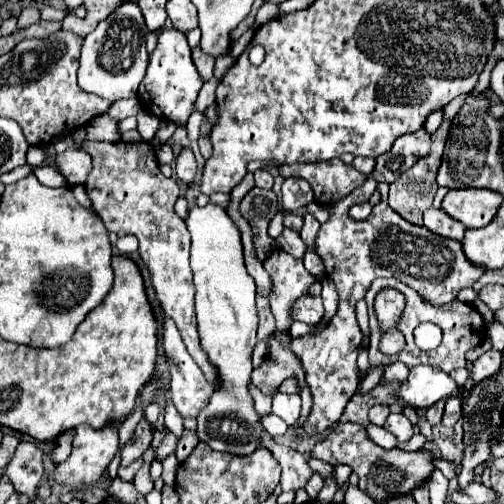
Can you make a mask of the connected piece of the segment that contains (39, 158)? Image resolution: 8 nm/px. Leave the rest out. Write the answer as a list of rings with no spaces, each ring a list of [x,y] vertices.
[[[32,146],[30,150],[28,150],[28,164],[32,166],[32,168],[38,168],[38,166],[42,166],[42,162],[46,160],[46,156],[44,156],[44,150],[40,148],[40,146]]]

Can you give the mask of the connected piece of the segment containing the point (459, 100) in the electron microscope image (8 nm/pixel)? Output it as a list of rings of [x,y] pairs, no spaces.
[[[470,93],[460,95],[454,100],[452,100],[450,103],[448,103],[443,109],[443,119],[444,120],[450,120],[454,118],[454,116],[458,113],[458,110],[462,107],[462,104],[464,103],[464,100],[467,98],[467,96],[470,96]]]

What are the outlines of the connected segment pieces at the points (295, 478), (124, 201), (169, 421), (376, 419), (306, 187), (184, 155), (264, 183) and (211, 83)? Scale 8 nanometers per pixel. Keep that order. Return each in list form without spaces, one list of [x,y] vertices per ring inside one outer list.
[[[264,434],[264,448],[268,448],[272,452],[272,456],[278,460],[280,468],[282,468],[282,478],[280,478],[280,486],[284,492],[288,490],[300,490],[308,484],[308,480],[312,478],[312,468],[308,466],[306,458],[286,446],[280,446],[274,442],[272,436]]]
[[[84,142],[82,150],[92,156],[92,172],[88,174],[84,188],[92,202],[94,212],[104,222],[108,232],[116,236],[136,236],[138,254],[142,264],[152,276],[156,296],[164,312],[176,322],[182,340],[200,366],[210,384],[216,382],[216,370],[204,354],[198,330],[196,330],[195,286],[190,267],[190,234],[186,224],[174,212],[174,202],[180,196],[180,188],[174,178],[162,176],[156,160],[156,150],[150,142]]]
[[[169,391],[164,392],[164,397],[166,399],[166,405],[164,408],[164,421],[165,427],[169,429],[176,437],[180,438],[184,430],[183,418],[173,406],[171,395]]]
[[[372,406],[370,408],[370,412],[368,412],[368,418],[370,418],[370,422],[372,424],[376,424],[376,426],[382,426],[384,422],[386,422],[386,418],[388,418],[388,414],[390,414],[390,410],[388,410],[388,406]]]
[[[286,178],[284,180],[280,204],[286,212],[294,212],[302,206],[308,206],[310,202],[314,202],[314,192],[306,180],[302,180],[302,178]]]
[[[182,148],[182,152],[174,160],[174,166],[176,166],[176,176],[184,184],[190,184],[194,180],[194,176],[196,176],[196,158],[194,158],[190,148]]]
[[[256,170],[254,172],[254,178],[256,178],[256,186],[258,188],[264,188],[264,190],[272,190],[272,176],[268,170]]]
[[[212,78],[203,84],[195,104],[195,109],[197,112],[203,113],[209,106],[215,103],[215,91],[218,84],[219,80],[216,78]]]

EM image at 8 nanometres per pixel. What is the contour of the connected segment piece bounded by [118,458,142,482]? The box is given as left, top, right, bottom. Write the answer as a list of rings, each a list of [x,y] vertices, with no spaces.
[[[136,458],[136,462],[132,462],[130,466],[118,466],[118,476],[122,480],[128,480],[130,482],[136,476],[136,472],[140,470],[140,466],[142,466],[142,458]]]

